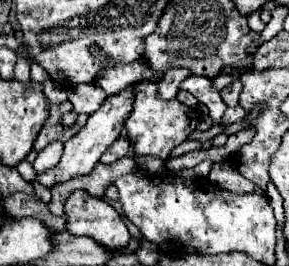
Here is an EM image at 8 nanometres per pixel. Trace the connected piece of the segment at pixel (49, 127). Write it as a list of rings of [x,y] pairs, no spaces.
[[[46,100],[46,102],[48,102],[48,118],[46,118],[46,122],[44,122],[44,126],[42,126],[40,134],[38,134],[38,140],[34,142],[34,150],[36,152],[42,152],[54,140],[60,140],[60,142],[70,140],[86,124],[86,120],[88,120],[88,114],[80,114],[78,122],[72,128],[64,128],[60,124],[60,116],[66,114],[66,112],[70,112],[72,104],[68,100],[60,102],[60,104],[54,104],[50,100]]]

